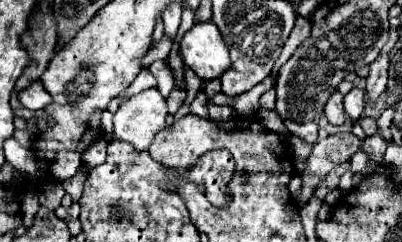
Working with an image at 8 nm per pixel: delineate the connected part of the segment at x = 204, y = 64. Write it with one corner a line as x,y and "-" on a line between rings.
211,21
195,23
181,37
179,45
185,65
191,67
203,81
221,77
221,73
231,67
225,41

